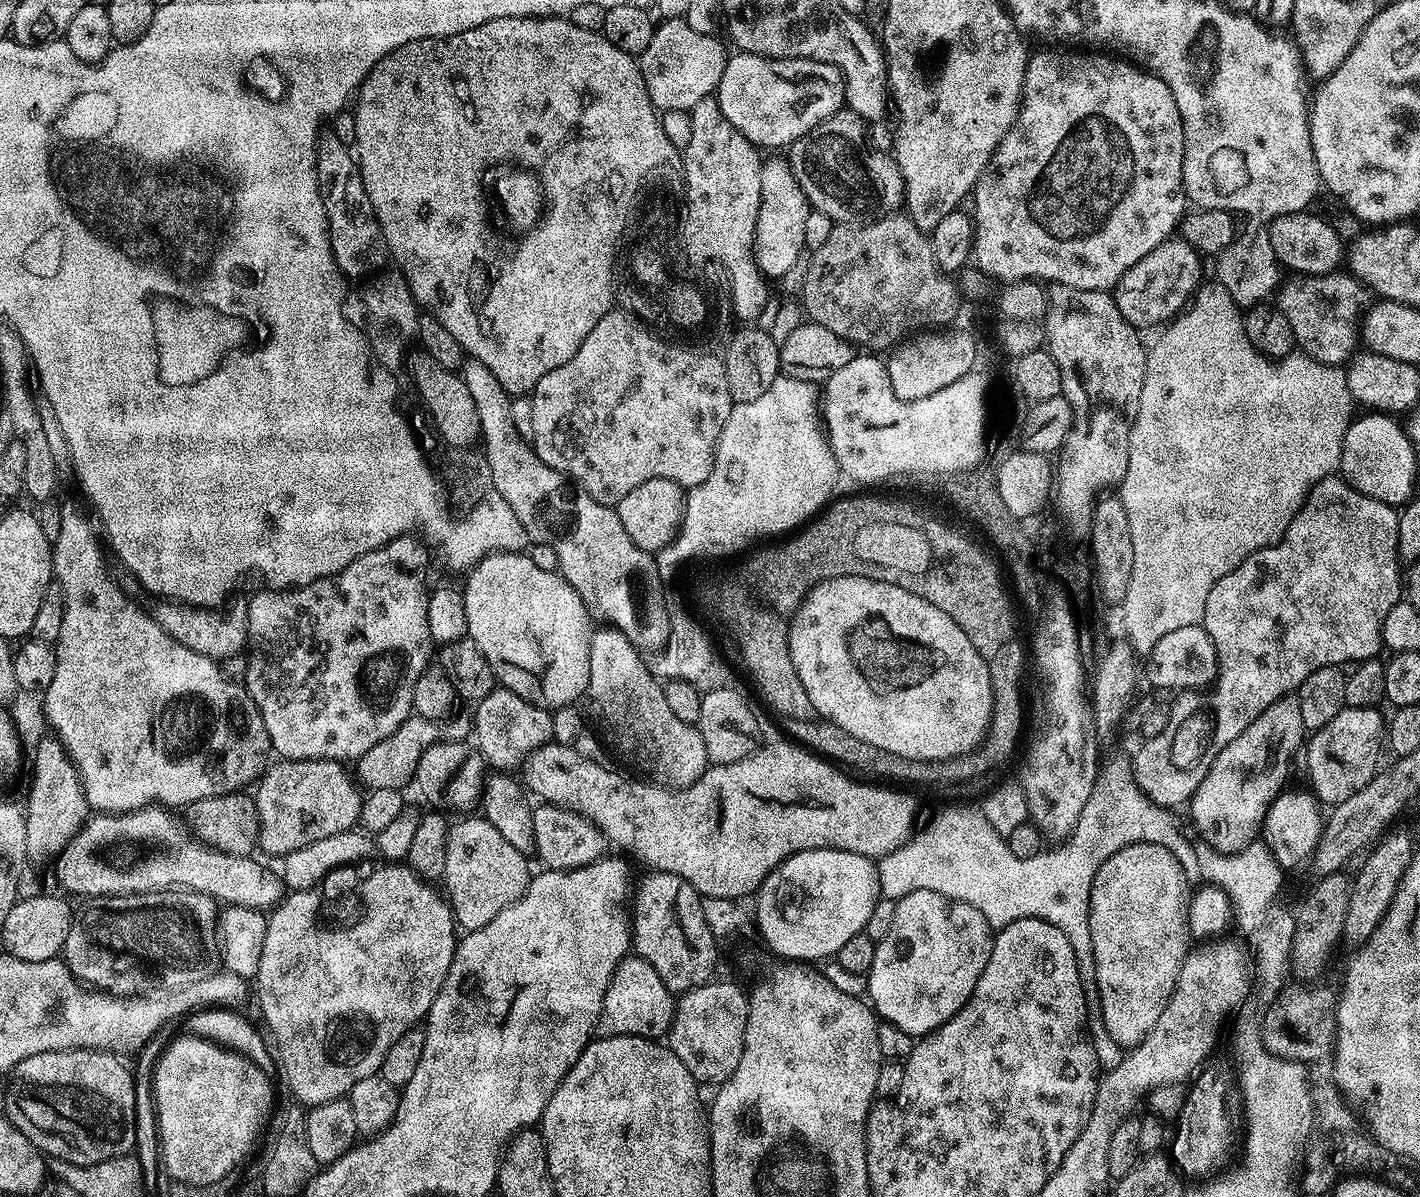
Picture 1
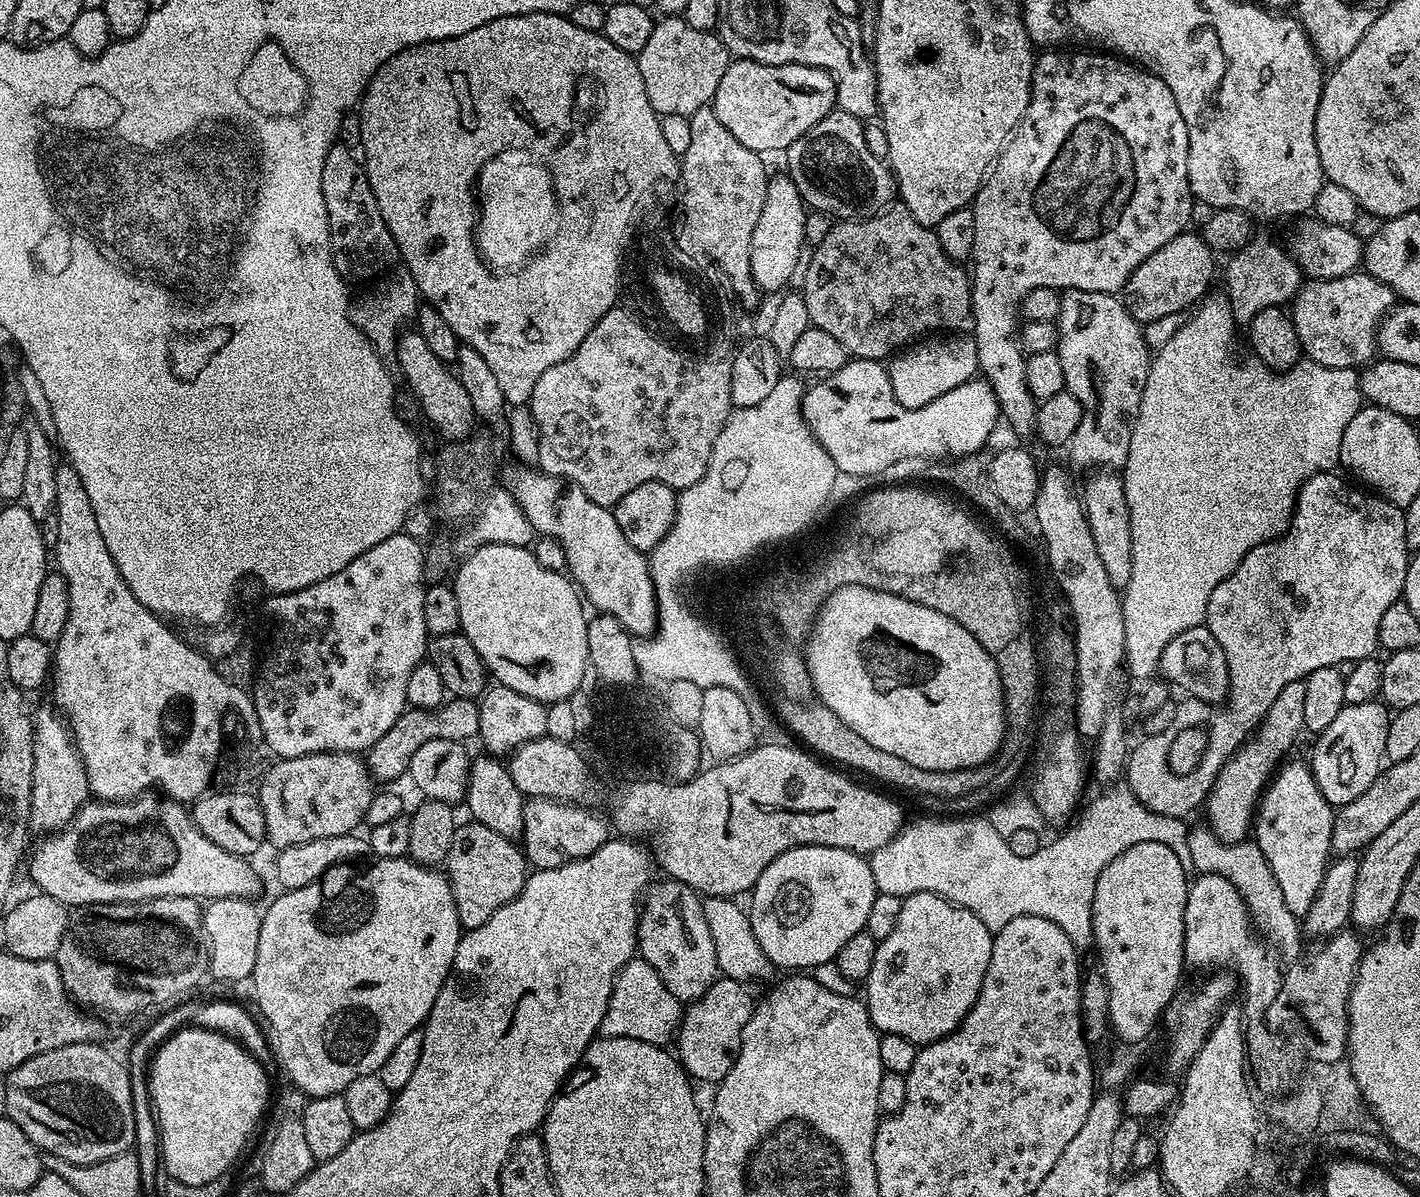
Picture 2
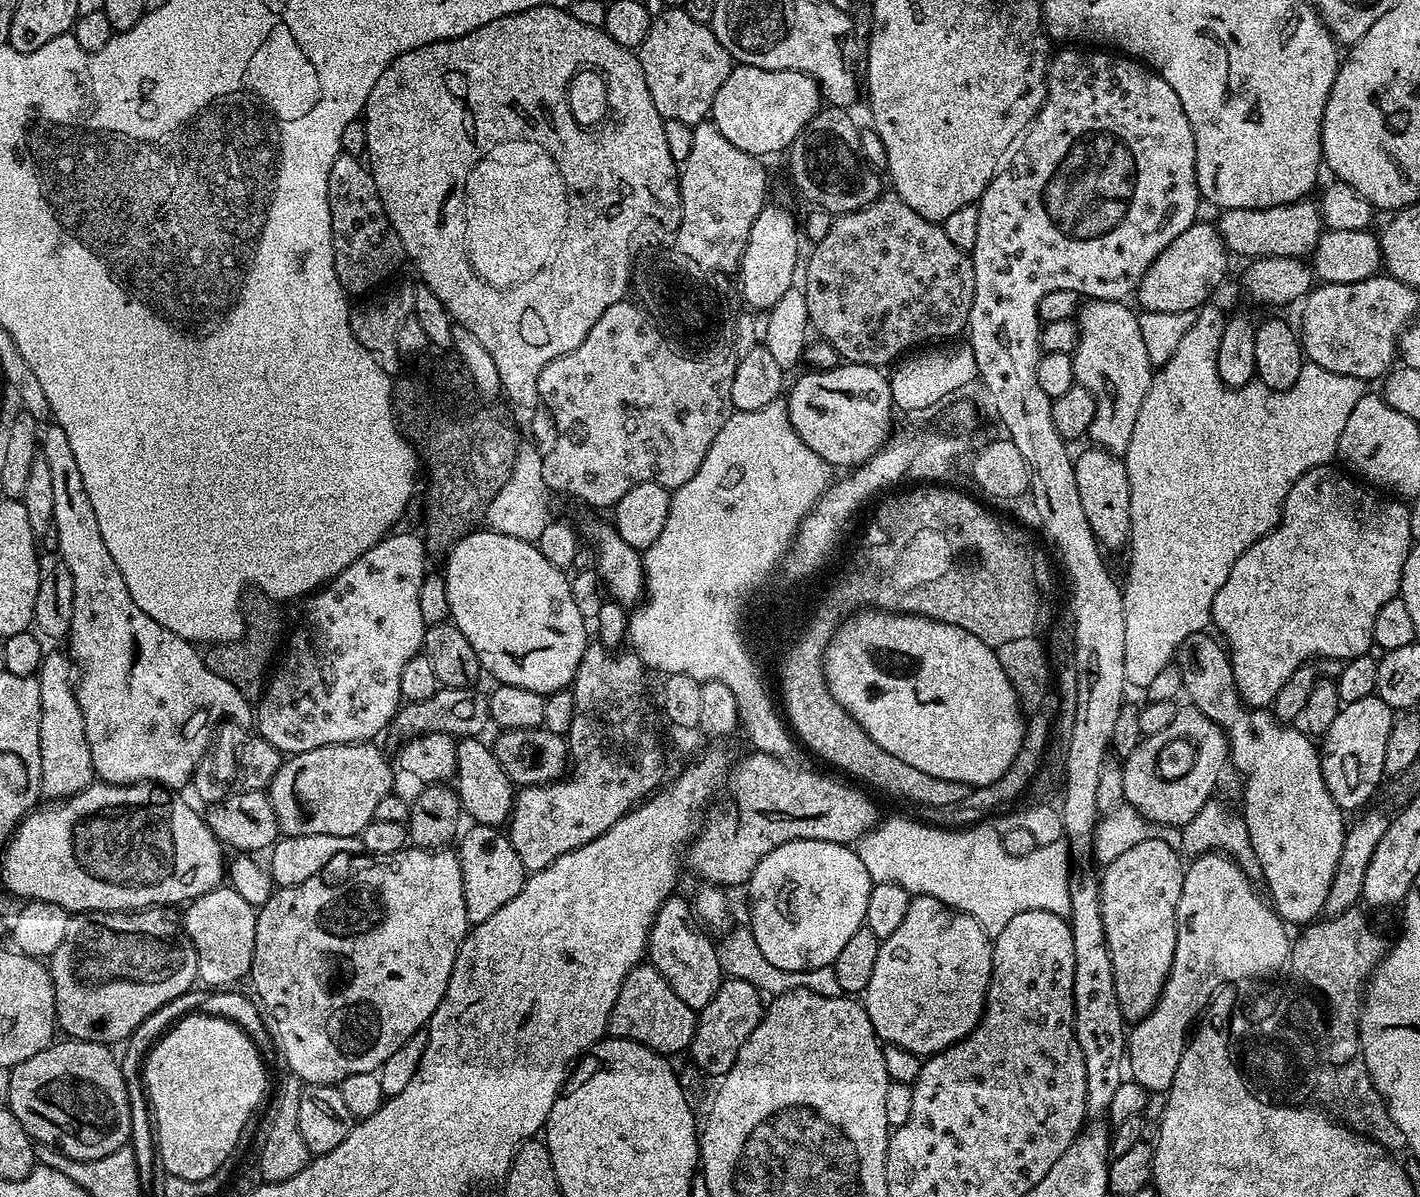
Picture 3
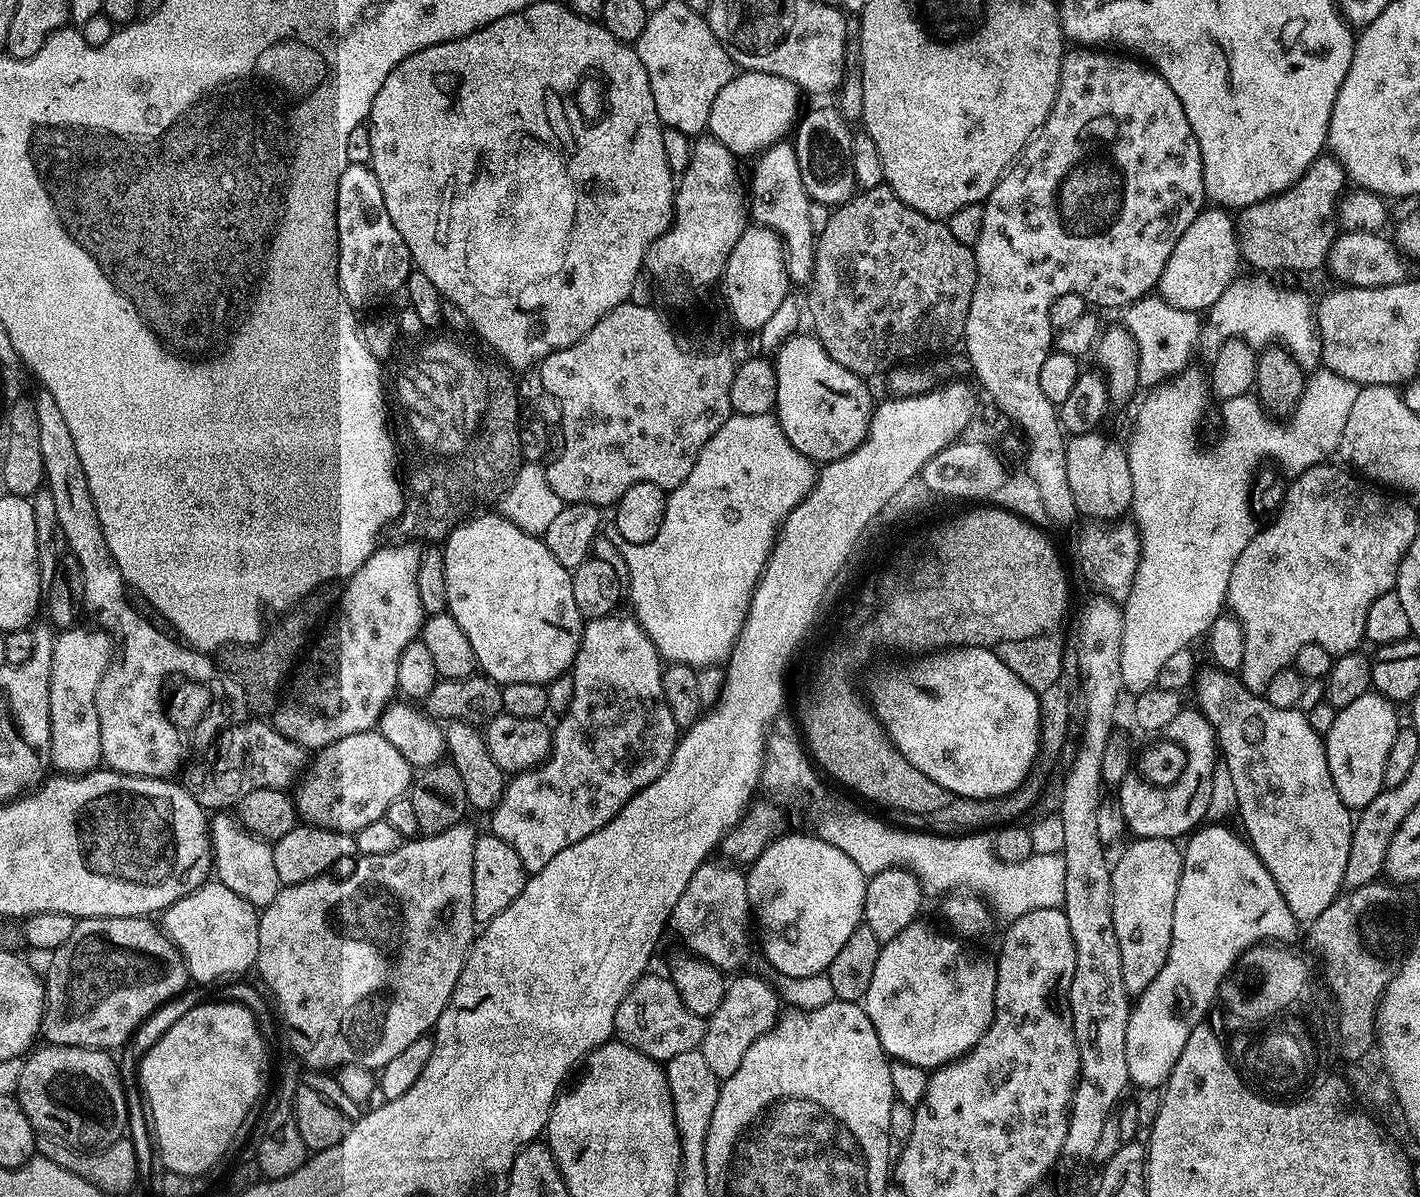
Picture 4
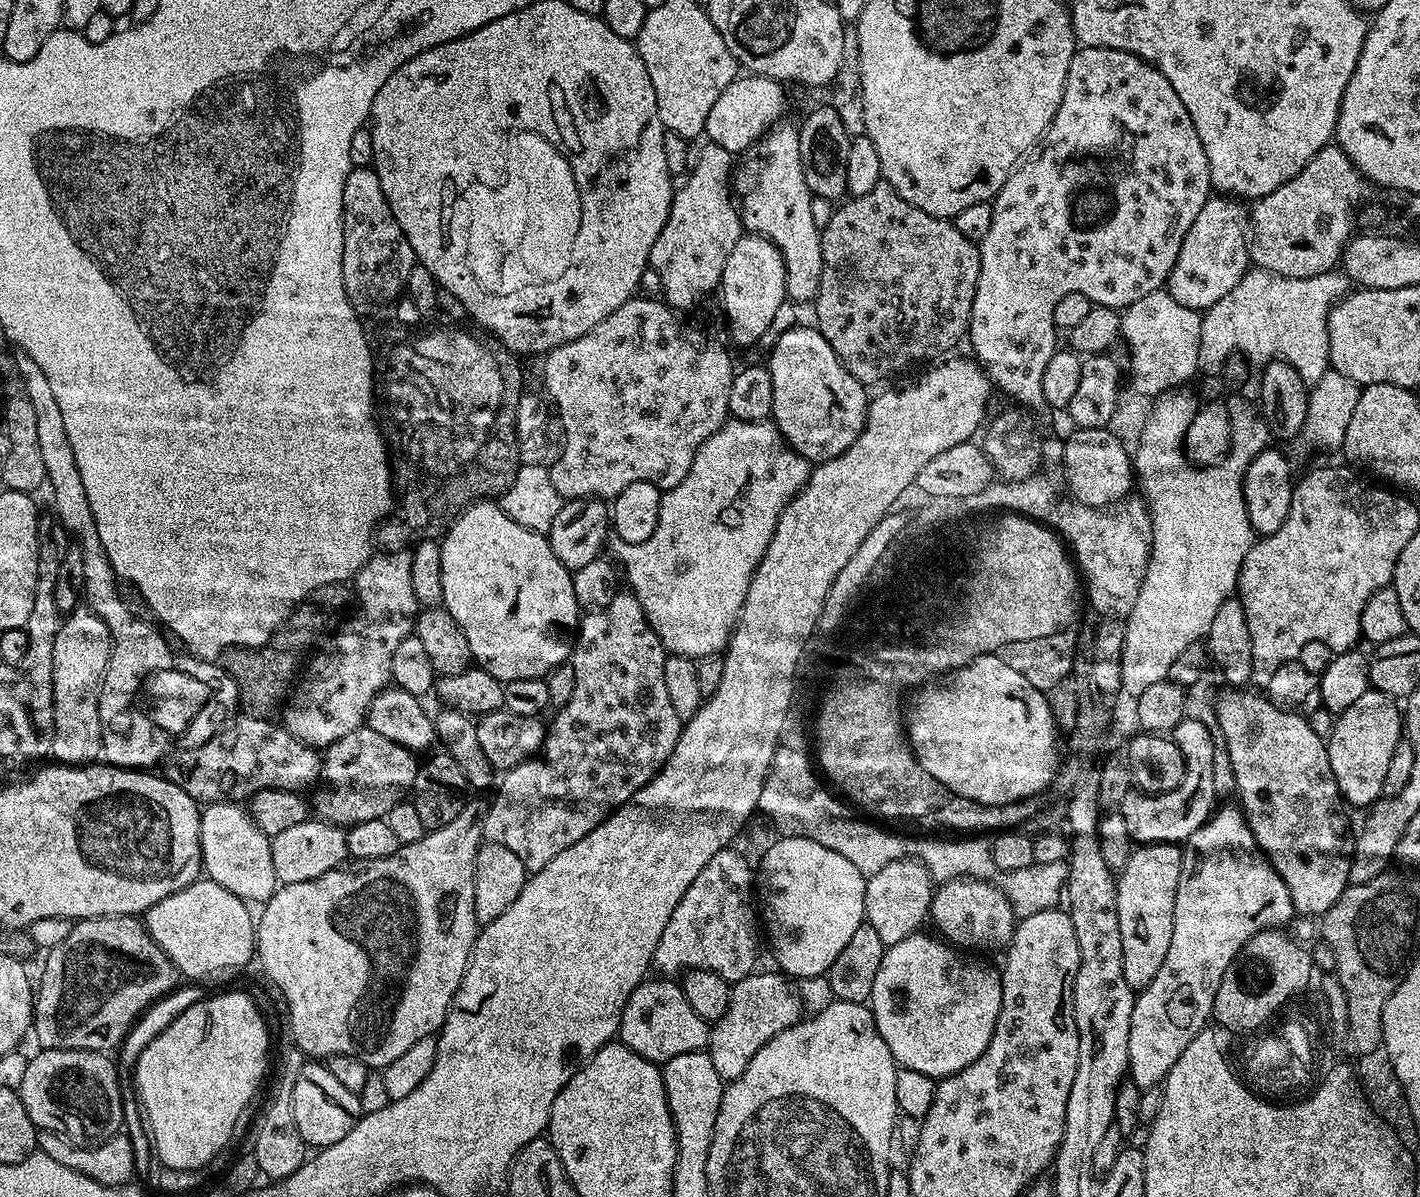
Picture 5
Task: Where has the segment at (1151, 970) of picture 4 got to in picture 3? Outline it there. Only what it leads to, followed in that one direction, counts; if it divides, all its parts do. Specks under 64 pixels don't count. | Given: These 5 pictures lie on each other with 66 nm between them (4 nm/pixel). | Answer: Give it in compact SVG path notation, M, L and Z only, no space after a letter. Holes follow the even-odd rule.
M1147 840L1118 854L1118 858L1106 865L1100 876L1102 926L1106 930L1110 962L1114 966L1114 990L1118 994L1118 1006L1125 1021L1135 1022L1148 1014L1168 981L1170 966L1174 962L1176 911L1178 898L1182 898L1185 867L1181 853L1173 845L1161 840Z

